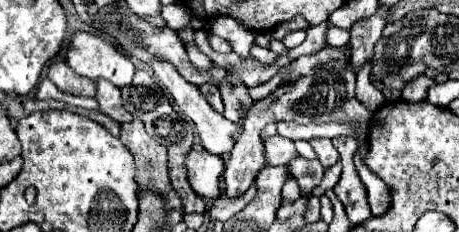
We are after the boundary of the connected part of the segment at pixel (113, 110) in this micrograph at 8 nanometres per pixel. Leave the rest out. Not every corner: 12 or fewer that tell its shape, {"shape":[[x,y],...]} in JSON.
{"shape":[[97,80],[99,110],[125,124],[133,116],[121,104],[121,90]]}

